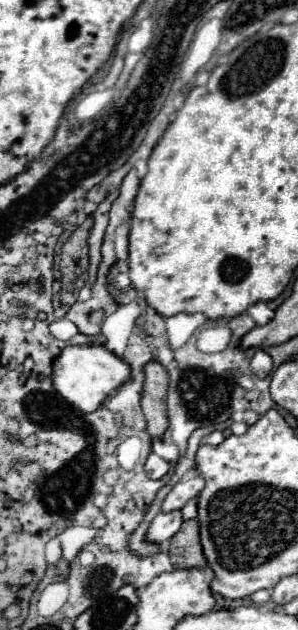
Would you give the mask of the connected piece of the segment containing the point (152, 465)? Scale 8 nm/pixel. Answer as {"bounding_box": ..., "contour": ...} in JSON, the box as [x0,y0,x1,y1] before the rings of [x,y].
{"bounding_box":[145,453,169,479],"contour":[[[151,453],[151,455],[147,457],[145,471],[147,471],[147,475],[149,475],[151,479],[161,479],[161,477],[163,477],[163,475],[169,471],[169,463],[167,463],[165,459],[157,457],[155,453]]]}

